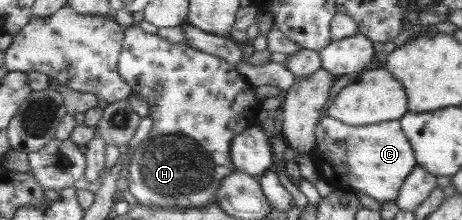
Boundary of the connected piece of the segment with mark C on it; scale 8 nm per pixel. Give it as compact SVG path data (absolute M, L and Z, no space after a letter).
M327 114L320 121L316 132L318 146L313 158L321 176L336 189L350 191L358 196L370 196L380 204L395 202L403 182L418 166L414 149L398 121L384 121L376 126L352 126Z

